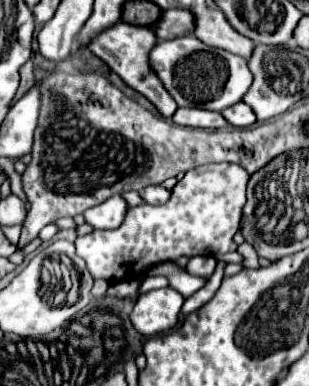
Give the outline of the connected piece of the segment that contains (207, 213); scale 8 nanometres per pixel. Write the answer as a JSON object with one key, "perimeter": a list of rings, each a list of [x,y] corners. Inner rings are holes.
{"perimeter":[[[212,163],[190,169],[172,189],[166,205],[130,207],[124,223],[112,231],[92,231],[76,239],[76,253],[88,265],[94,279],[116,283],[138,277],[152,263],[174,261],[182,255],[216,255],[236,251],[232,237],[240,227],[242,207],[246,203],[248,173],[234,163]]]}

